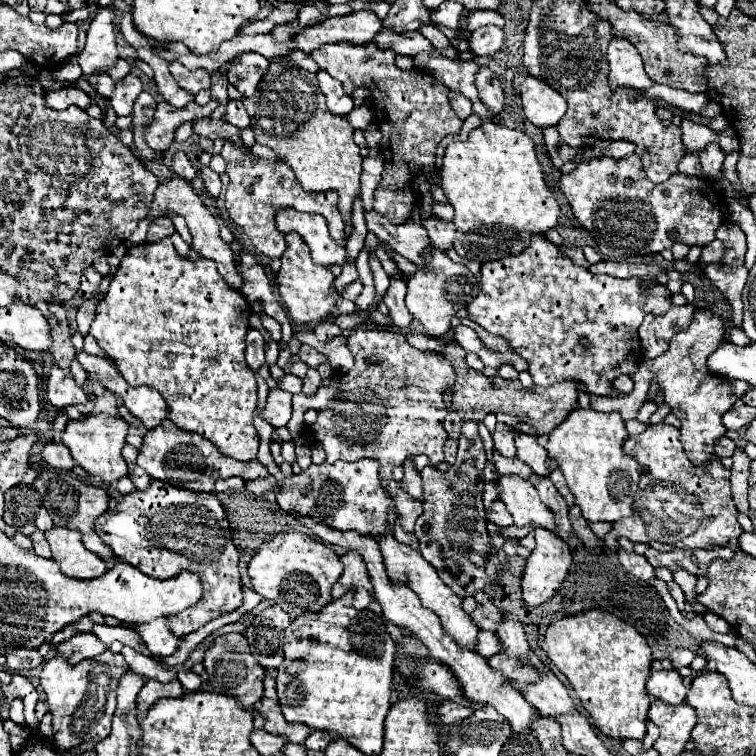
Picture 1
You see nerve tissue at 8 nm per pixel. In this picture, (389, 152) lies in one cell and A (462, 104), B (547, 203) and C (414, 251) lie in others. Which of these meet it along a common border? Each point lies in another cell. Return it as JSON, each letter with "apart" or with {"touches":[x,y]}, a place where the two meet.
{"A":{"touches":[451,107]},"B":{"touches":[438,176]},"C":{"touches":[387,218]}}

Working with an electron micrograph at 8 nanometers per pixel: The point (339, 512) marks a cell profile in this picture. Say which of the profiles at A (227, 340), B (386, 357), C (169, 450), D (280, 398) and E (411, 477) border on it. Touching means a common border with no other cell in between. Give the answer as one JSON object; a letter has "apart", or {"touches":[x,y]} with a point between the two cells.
{"A":{"touches":[253,415]},"B":{"touches":[362,459]},"C":{"touches":[263,465]},"D":{"touches":[263,409]},"E":"apart"}

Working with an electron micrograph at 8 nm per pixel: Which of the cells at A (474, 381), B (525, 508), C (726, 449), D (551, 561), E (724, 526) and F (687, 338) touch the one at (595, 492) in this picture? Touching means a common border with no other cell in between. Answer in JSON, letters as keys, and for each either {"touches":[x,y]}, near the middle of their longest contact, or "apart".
{"A":{"touches":[562,421]},"B":"apart","C":"apart","D":"apart","E":{"touches":[638,481]},"F":{"touches":[608,413]}}

